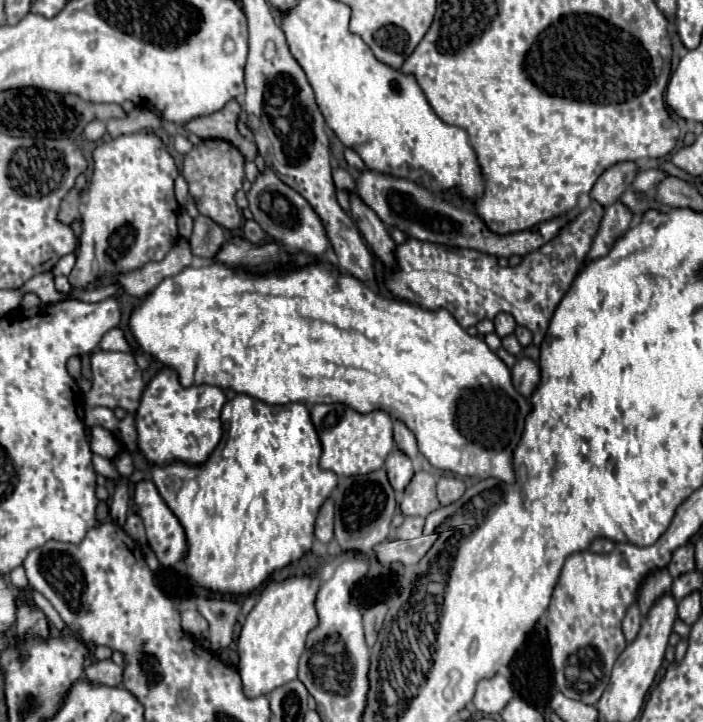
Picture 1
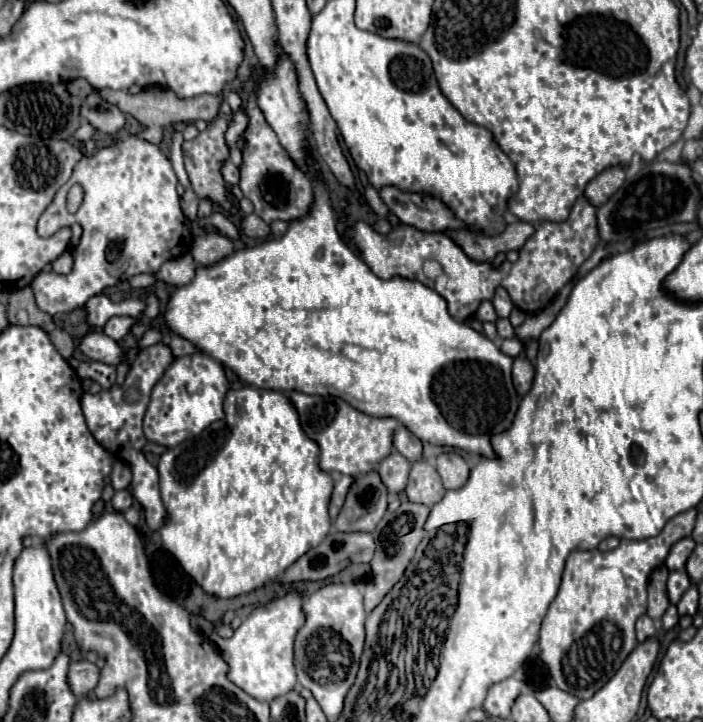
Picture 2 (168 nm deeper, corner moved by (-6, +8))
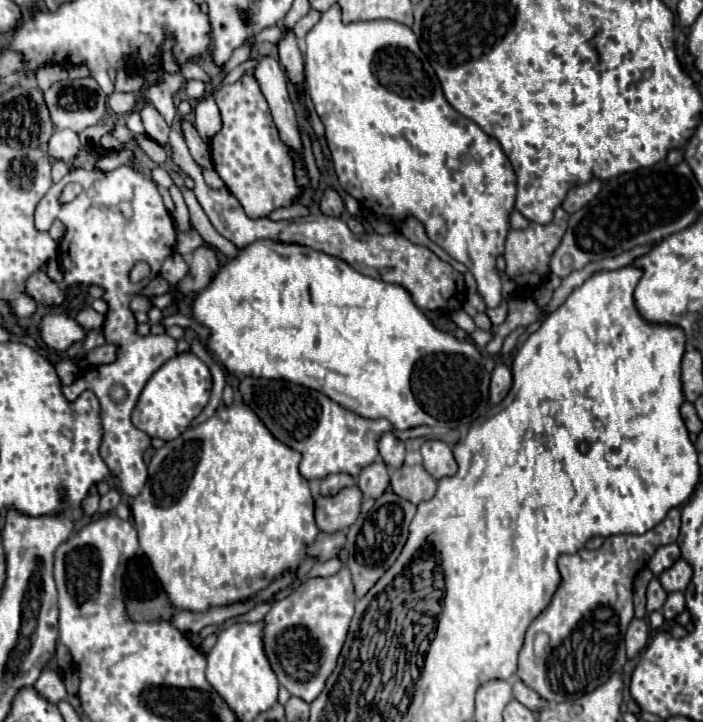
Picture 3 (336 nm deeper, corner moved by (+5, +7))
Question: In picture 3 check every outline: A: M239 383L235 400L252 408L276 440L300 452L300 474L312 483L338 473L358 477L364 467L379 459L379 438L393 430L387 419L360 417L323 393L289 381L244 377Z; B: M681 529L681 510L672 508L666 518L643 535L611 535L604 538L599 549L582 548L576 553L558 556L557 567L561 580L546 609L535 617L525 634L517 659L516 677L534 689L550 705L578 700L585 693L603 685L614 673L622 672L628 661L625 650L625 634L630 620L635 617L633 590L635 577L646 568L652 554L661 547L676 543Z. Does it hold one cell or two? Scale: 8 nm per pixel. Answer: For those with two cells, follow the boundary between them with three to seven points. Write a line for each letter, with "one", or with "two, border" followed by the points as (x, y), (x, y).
A: one
B: one

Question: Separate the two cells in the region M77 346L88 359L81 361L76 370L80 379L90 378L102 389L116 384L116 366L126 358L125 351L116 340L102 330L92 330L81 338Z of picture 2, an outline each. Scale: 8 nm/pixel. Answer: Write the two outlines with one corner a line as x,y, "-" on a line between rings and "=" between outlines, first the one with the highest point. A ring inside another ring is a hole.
92,330
81,338
78,349
90,361
105,362
116,367
126,358
125,351
117,344
116,340
107,336
102,330
=
81,361
76,374
82,378
90,378
94,383
99,384
102,389
108,389
116,384
116,367
111,364
99,361

